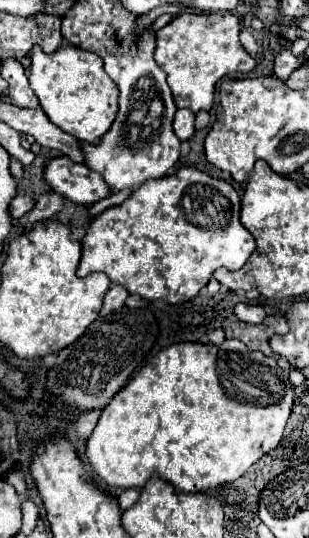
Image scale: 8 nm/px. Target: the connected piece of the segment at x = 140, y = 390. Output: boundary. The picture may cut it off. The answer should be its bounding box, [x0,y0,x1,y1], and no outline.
[87,339,293,493]

